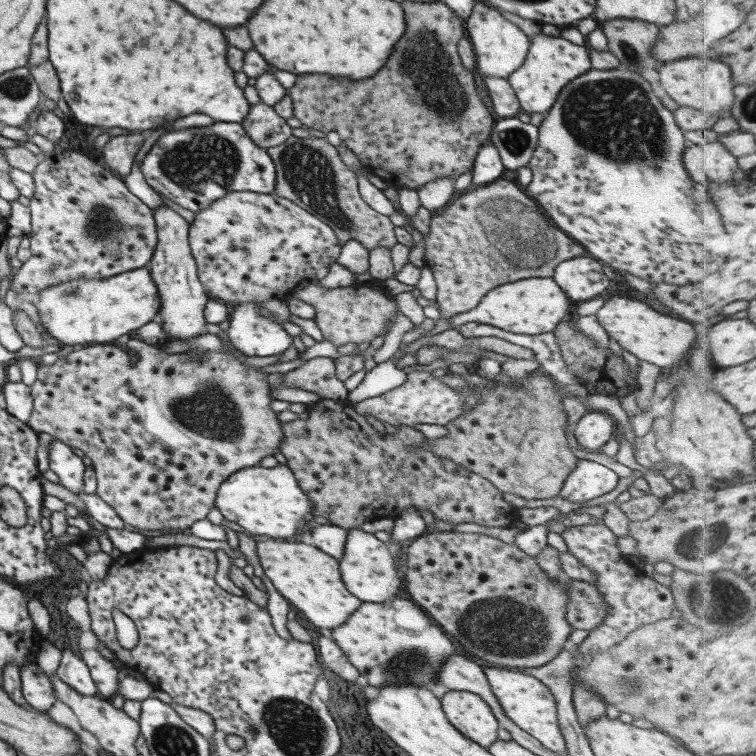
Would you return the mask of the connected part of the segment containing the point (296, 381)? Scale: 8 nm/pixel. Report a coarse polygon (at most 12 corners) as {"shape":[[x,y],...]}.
{"shape":[[331,358],[306,360],[281,374],[281,386],[346,400]]}

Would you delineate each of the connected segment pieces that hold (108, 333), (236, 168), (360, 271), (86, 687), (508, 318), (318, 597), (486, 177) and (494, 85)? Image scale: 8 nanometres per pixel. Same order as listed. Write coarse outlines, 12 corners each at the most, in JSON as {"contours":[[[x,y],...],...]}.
{"contours":[[[145,267],[51,284],[33,305],[64,345],[115,343],[160,306]],[[239,123],[169,132],[141,160],[157,194],[193,212],[274,192]],[[356,240],[342,244],[336,261],[354,272],[353,284],[379,282],[368,273],[368,250]],[[74,647],[60,651],[54,674],[75,692],[96,696],[87,665]],[[552,278],[496,286],[449,328],[552,332],[569,300]],[[305,539],[257,541],[274,590],[318,632],[362,603]],[[489,142],[477,151],[470,187],[499,179],[502,165]],[[483,76],[493,112],[501,119],[521,112],[504,78]]]}

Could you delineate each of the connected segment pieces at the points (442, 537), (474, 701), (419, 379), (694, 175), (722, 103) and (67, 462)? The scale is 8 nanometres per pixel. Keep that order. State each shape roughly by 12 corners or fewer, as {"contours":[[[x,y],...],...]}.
{"contours":[[[457,531],[406,547],[405,591],[501,668],[568,646],[566,577]],[[449,690],[439,699],[447,722],[483,748],[497,719],[482,698]],[[427,372],[352,404],[394,427],[445,426],[461,395]],[[720,140],[687,143],[681,164],[693,183],[741,175]],[[689,56],[656,69],[678,106],[733,106],[732,67]],[[59,440],[47,450],[48,469],[58,484],[78,496],[81,456]]]}

